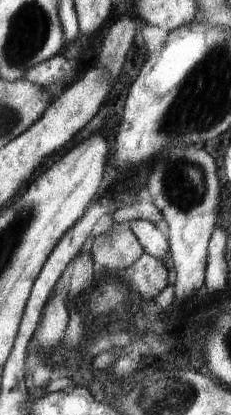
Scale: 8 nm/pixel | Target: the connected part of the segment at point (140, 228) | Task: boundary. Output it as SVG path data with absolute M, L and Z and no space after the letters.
M150 218L134 219L128 225L139 240L143 251L164 263L164 257L169 252L168 237L164 229L155 225Z

